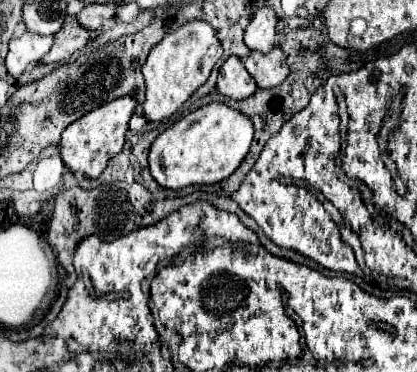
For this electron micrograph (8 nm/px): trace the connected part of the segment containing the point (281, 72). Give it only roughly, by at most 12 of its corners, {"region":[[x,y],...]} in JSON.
{"region":[[280,46],[252,52],[244,68],[258,88],[278,86],[290,72]]}

